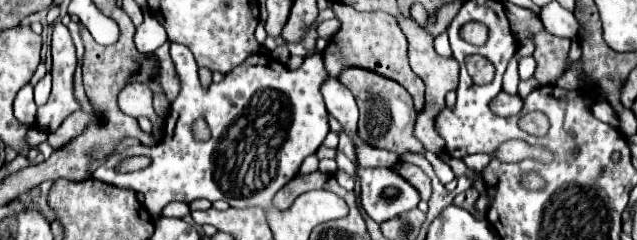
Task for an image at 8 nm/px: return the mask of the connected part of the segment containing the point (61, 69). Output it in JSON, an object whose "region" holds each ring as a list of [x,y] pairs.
{"region":[[[57,22],[53,26],[53,68],[51,68],[51,76],[53,76],[53,90],[51,96],[47,100],[47,104],[37,108],[37,128],[41,132],[55,132],[63,120],[81,110],[81,104],[75,98],[73,92],[73,74],[75,74],[75,46],[71,40],[71,34],[67,30],[67,26],[63,26],[61,22]]]}

